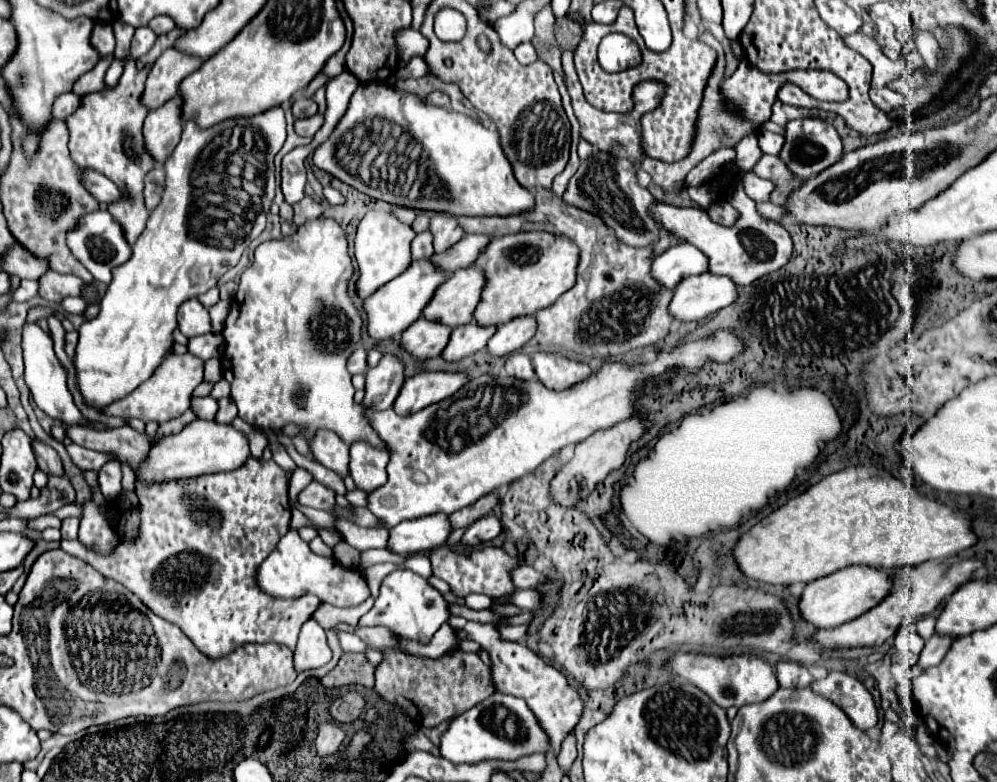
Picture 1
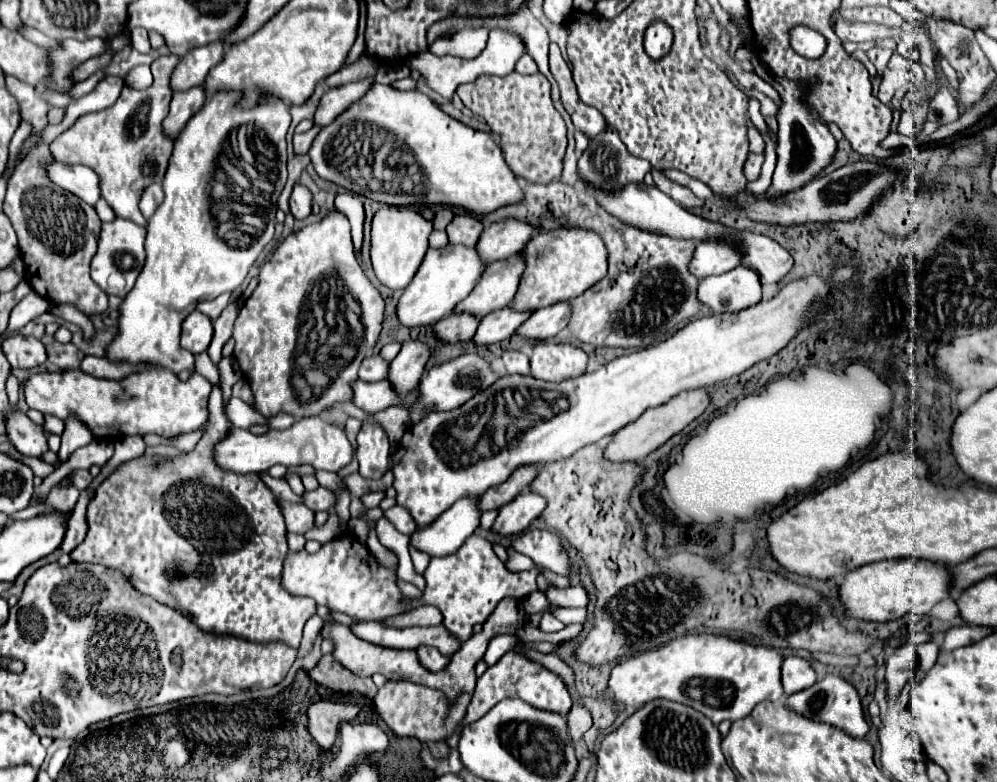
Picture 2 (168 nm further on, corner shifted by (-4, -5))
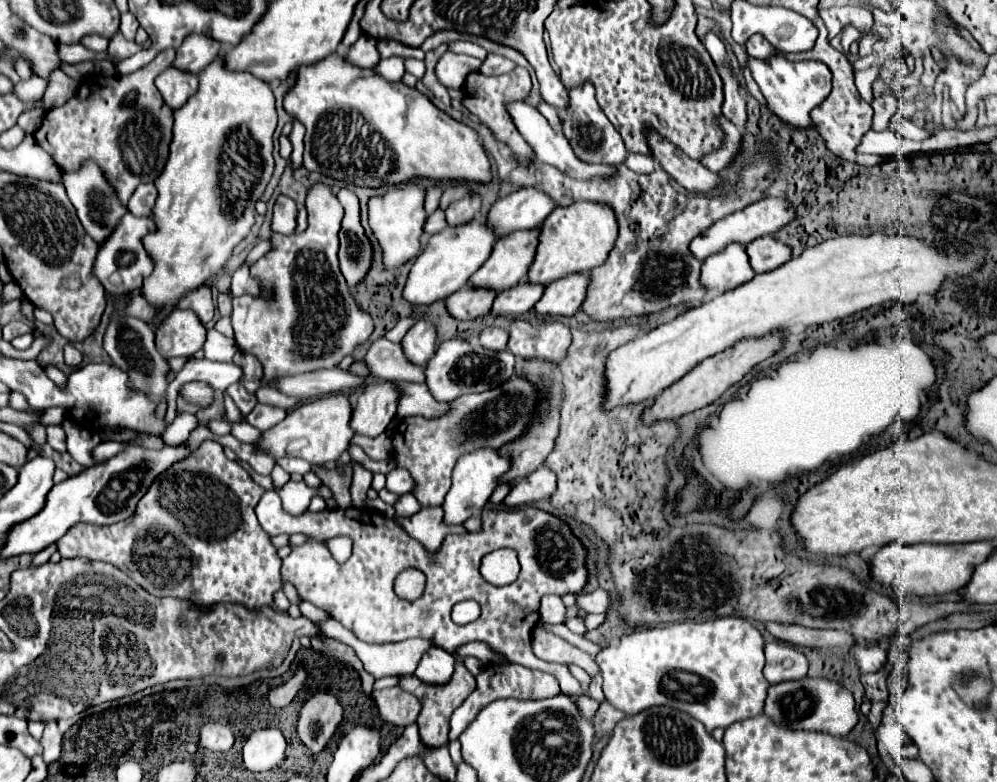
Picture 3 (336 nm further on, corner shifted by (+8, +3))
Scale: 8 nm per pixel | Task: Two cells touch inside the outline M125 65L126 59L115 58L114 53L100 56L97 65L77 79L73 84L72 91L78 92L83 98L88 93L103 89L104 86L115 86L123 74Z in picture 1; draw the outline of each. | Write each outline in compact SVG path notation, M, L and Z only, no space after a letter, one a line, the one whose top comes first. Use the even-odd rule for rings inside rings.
M114 53L100 56L97 65L95 65L91 71L87 71L87 73L81 75L80 79L77 79L76 83L73 84L72 91L78 92L81 98L83 98L83 96L88 95L88 93L103 89L107 69L109 69L114 58Z
M114 58L114 61L111 62L105 75L105 86L111 87L118 83L119 78L121 78L121 75L123 74L125 65L126 59Z

